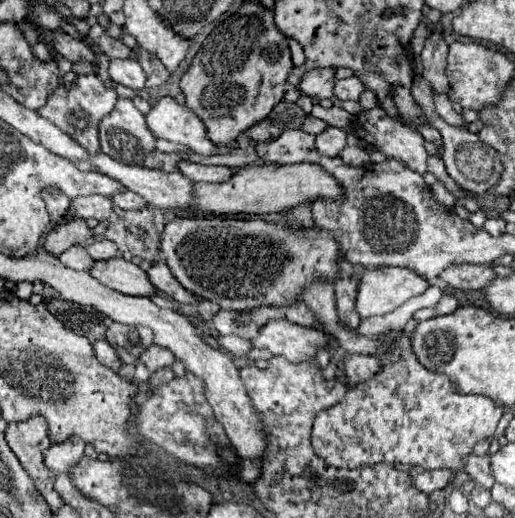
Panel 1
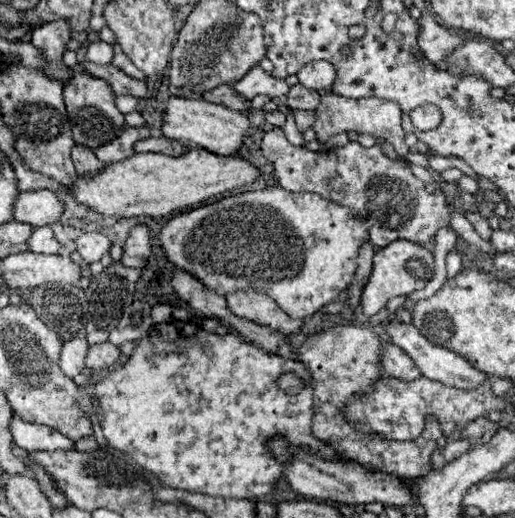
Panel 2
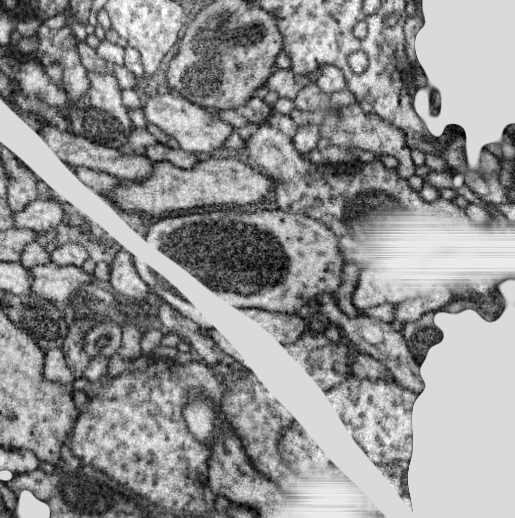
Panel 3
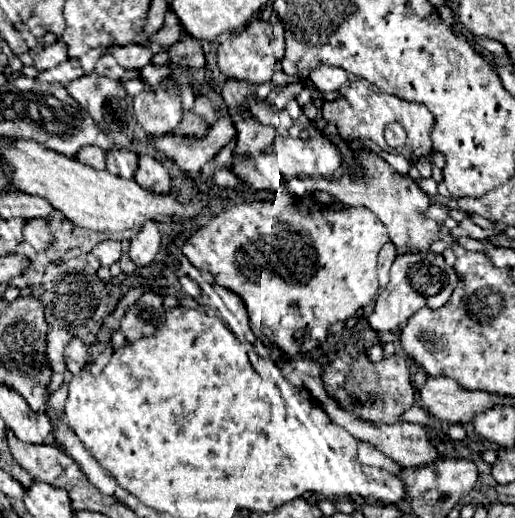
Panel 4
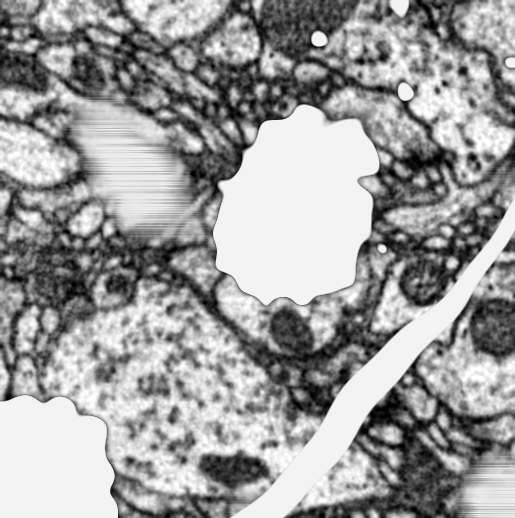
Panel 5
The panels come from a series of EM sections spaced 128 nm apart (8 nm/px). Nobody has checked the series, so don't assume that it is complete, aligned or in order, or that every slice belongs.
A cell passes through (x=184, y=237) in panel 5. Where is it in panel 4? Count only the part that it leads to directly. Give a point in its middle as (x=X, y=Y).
(x=190, y=278)

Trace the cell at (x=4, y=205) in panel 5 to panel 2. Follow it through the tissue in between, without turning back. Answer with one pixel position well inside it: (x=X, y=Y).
(x=43, y=240)

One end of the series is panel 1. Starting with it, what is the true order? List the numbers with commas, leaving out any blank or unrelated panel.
1, 3, 2, 4, 5

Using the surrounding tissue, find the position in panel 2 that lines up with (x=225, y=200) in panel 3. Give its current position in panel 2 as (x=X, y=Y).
(x=231, y=191)

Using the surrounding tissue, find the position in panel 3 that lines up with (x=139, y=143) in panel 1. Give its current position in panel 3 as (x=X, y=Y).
(x=123, y=129)

